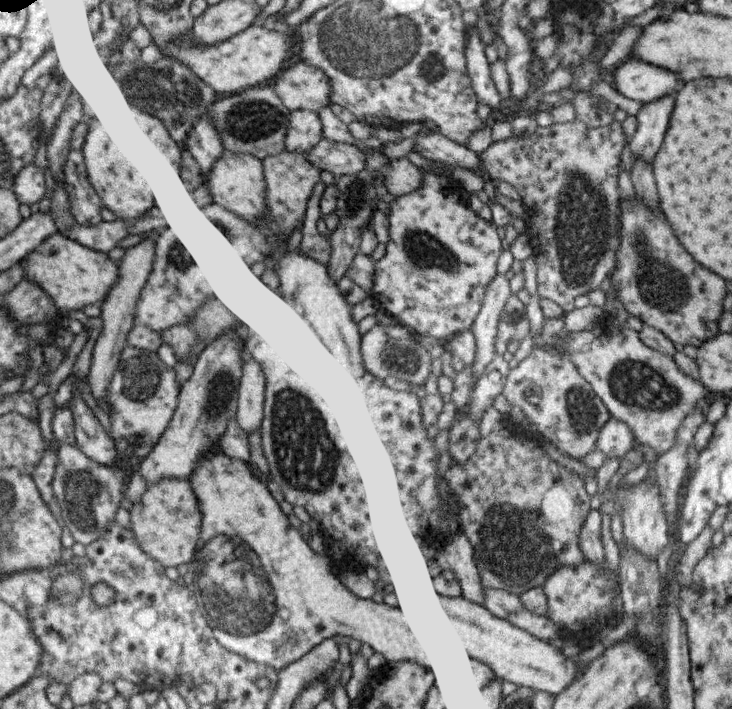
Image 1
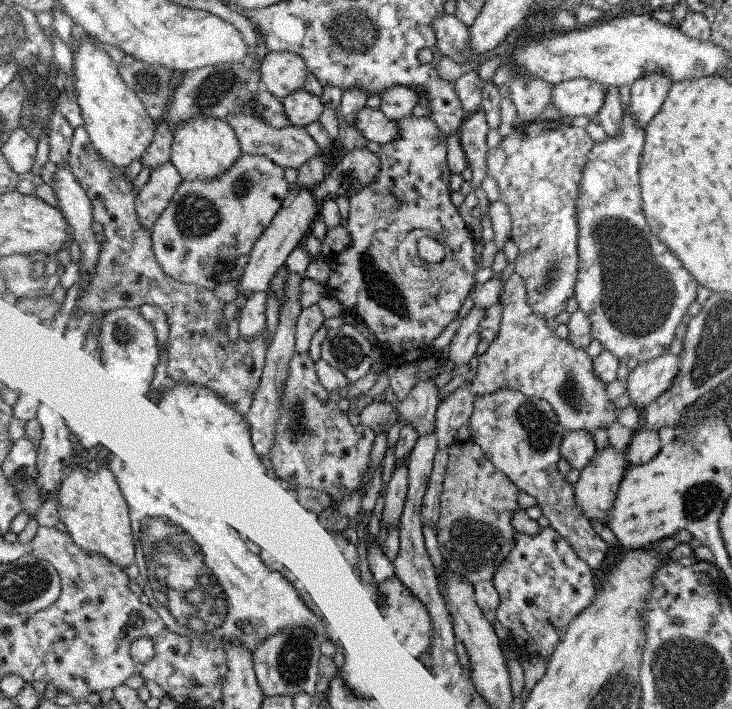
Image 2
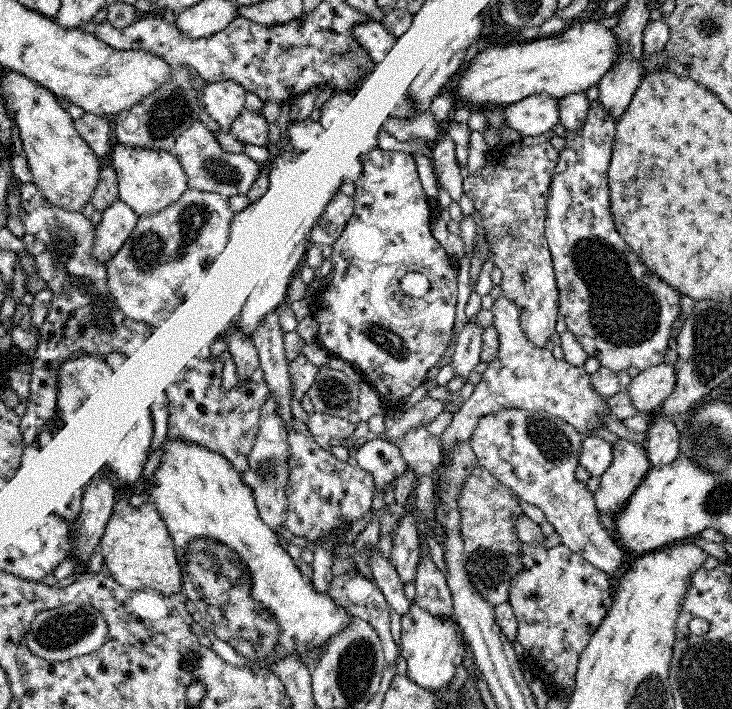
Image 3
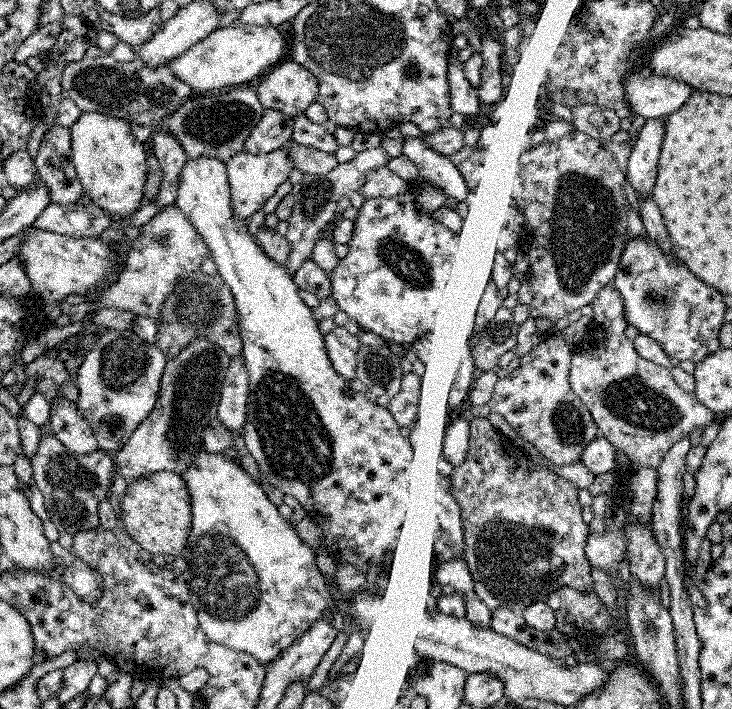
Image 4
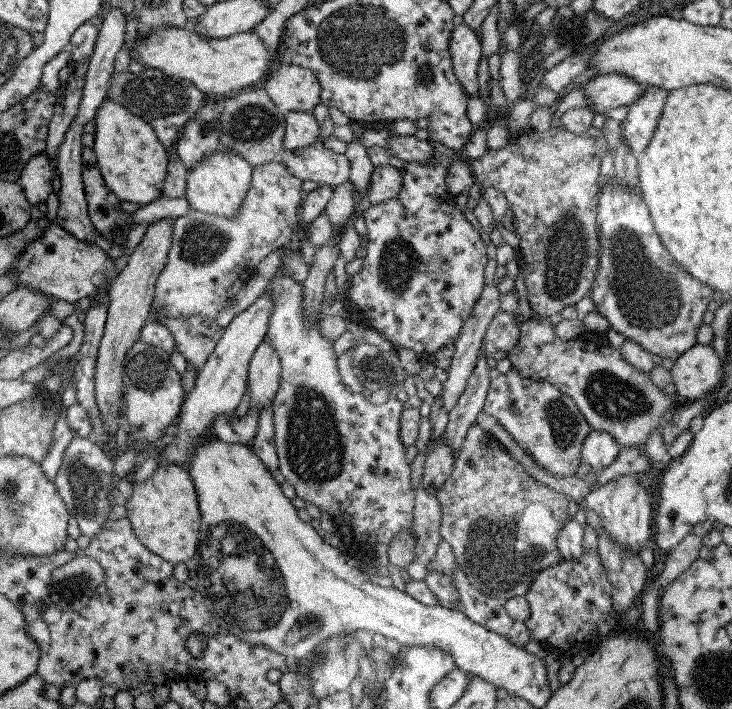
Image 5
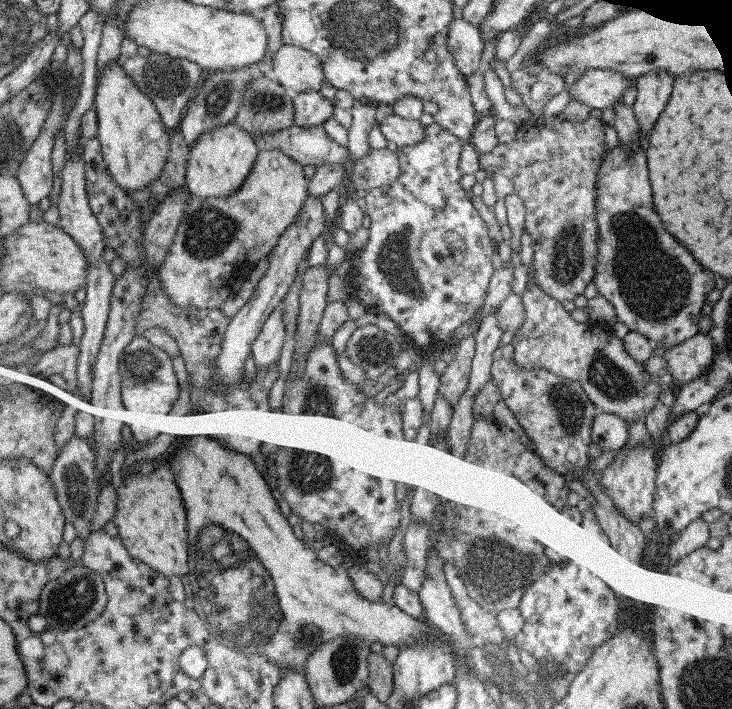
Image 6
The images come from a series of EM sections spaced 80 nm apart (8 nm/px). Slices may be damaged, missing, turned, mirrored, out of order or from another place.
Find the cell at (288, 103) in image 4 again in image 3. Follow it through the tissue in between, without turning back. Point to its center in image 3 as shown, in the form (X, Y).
(224, 101)

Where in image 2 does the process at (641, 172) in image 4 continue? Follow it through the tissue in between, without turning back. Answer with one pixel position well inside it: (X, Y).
(646, 95)

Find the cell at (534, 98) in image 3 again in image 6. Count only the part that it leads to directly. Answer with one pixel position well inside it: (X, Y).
(597, 89)

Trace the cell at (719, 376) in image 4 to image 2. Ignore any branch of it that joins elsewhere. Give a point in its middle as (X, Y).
(644, 383)

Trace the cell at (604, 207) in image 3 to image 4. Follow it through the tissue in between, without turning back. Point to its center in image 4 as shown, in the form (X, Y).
(662, 299)

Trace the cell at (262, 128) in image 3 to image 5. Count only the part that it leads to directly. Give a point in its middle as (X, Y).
(300, 130)

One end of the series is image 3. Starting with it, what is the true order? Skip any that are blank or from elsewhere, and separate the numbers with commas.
3, 2, 6, 5, 1, 4

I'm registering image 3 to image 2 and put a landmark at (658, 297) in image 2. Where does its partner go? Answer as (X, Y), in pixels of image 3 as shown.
(645, 312)

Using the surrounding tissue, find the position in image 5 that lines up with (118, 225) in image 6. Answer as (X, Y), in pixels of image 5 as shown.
(117, 227)

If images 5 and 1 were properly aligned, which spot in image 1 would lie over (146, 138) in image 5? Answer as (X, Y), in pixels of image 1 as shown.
(157, 131)

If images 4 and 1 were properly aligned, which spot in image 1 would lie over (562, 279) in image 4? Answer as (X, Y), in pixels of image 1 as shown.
(564, 266)

